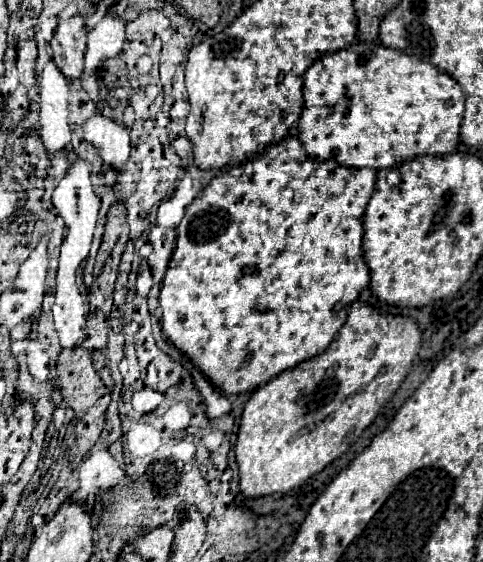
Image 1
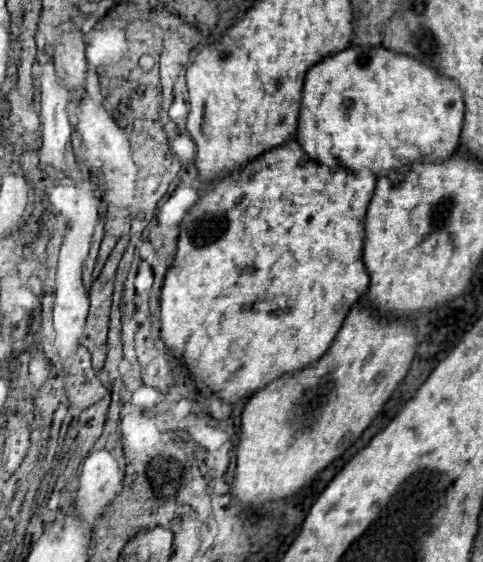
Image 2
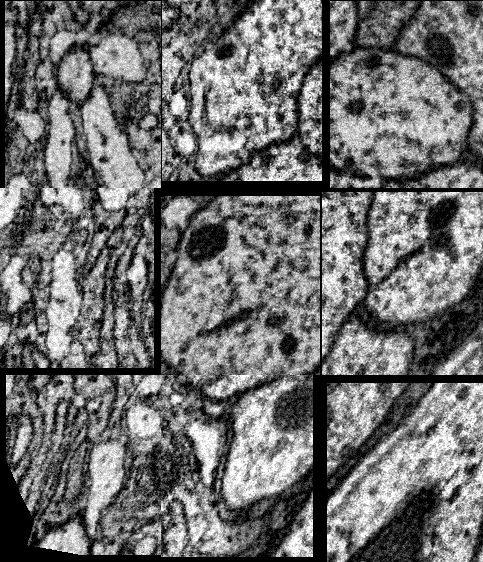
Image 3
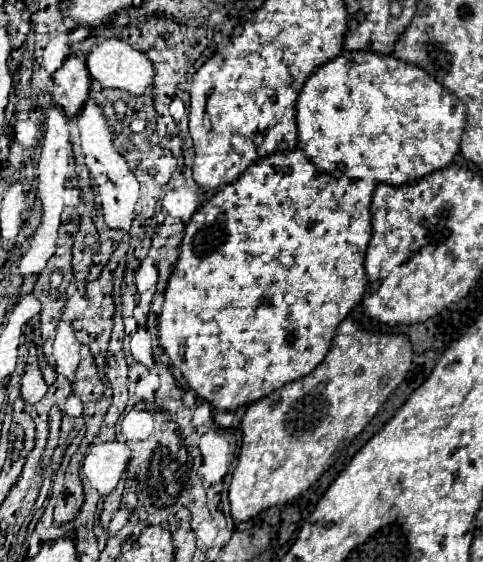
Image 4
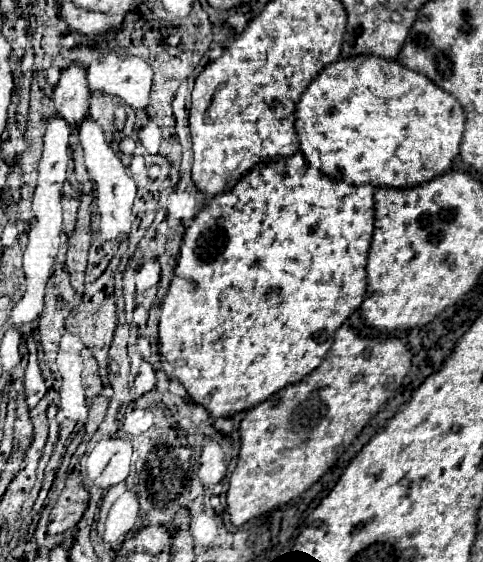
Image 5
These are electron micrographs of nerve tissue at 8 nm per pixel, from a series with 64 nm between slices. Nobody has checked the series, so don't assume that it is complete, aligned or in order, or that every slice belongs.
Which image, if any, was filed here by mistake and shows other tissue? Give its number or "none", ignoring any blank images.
none

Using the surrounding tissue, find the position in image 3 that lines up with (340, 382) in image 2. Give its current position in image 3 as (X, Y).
(344, 390)

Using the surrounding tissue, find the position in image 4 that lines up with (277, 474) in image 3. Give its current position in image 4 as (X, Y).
(286, 479)

